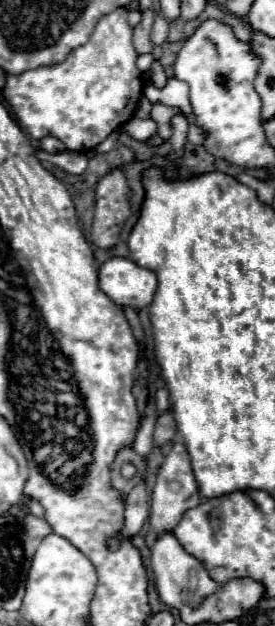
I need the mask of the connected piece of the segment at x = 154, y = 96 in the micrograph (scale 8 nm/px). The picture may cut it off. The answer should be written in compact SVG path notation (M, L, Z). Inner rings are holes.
M167 79L167 85L157 89L153 85L145 87L145 97L151 103L161 103L161 105L171 105L171 107L179 107L181 113L191 113L191 103L189 103L189 87L187 83L179 81L179 79Z

